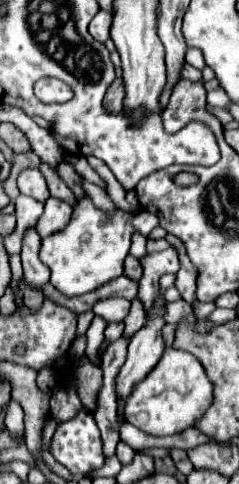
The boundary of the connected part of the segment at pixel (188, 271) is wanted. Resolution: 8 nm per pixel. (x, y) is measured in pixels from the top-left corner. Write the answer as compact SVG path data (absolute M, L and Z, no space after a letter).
M167 234L165 238L172 247L176 248L179 255L180 269L176 274L175 287L184 301L192 303L197 299L197 271L186 254L186 249L183 242L172 234Z

